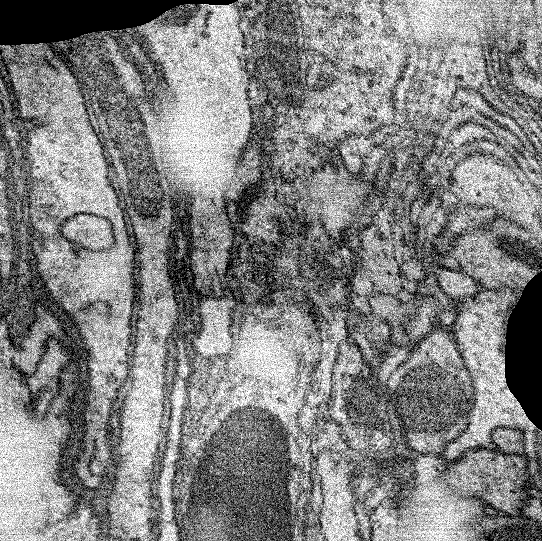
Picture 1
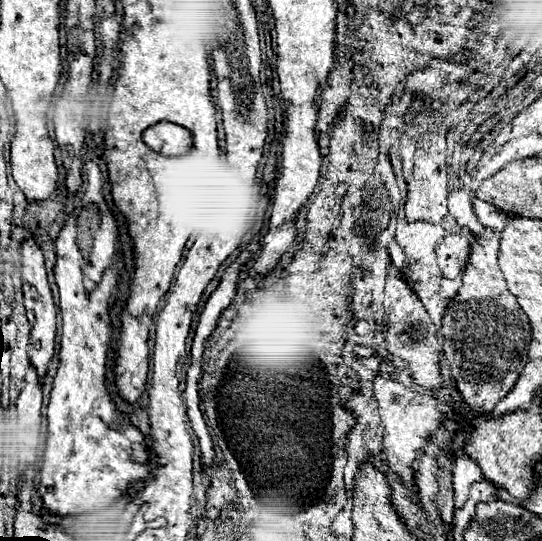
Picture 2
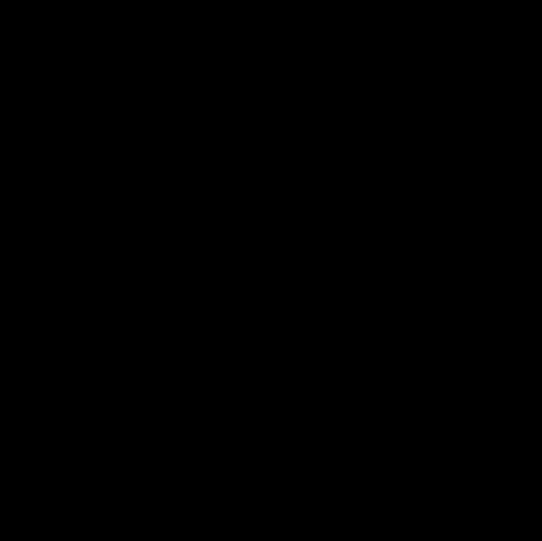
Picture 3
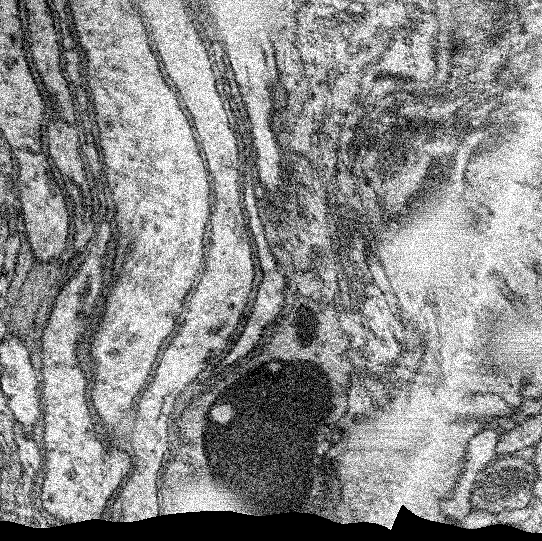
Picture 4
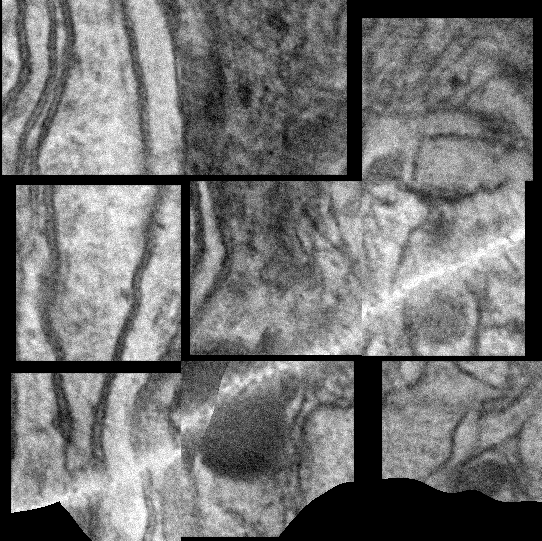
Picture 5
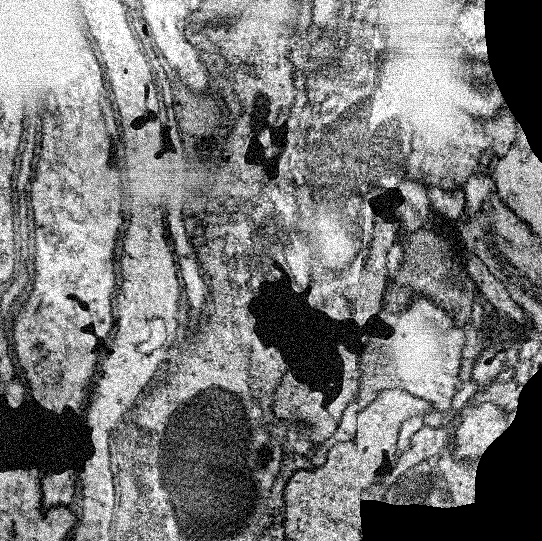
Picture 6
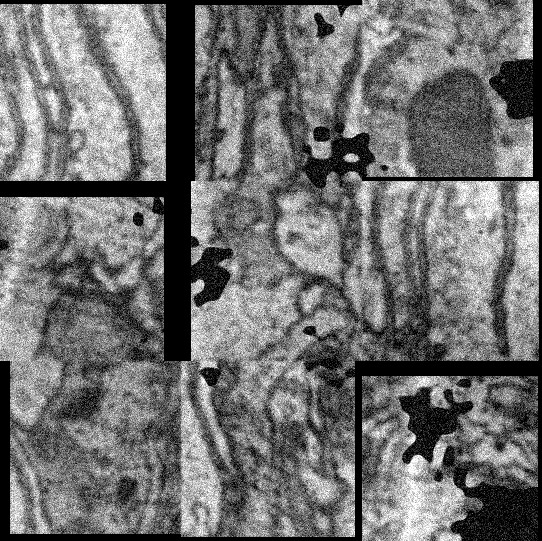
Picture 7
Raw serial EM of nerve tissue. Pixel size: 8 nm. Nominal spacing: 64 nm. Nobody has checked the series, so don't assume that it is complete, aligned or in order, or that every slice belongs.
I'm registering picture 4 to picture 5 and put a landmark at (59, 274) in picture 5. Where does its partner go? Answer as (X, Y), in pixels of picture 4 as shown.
(101, 306)

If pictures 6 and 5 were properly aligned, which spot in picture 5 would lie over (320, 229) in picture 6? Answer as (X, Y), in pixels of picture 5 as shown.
(317, 206)

